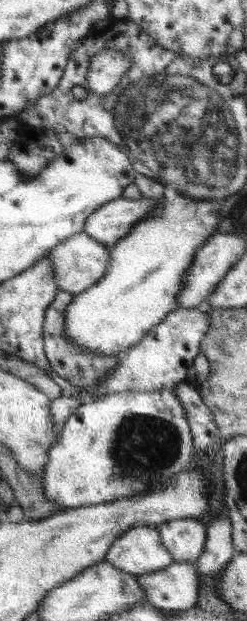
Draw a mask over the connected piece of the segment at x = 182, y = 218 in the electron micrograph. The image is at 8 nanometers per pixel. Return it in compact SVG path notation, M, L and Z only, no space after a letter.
M175 193L162 196L159 198L159 203L160 207L154 211L149 218L141 221L137 226L134 226L125 238L122 238L115 246L111 247L109 268L107 269L106 275L96 285L89 287L89 289L85 291L81 291L81 293L75 294L73 301L67 305L67 309L65 309L65 337L67 337L67 341L76 343L76 345L80 345L80 347L85 347L93 353L119 355L121 352L127 352L131 347L137 345L149 329L161 323L161 320L165 319L165 316L167 316L169 312L177 309L177 298L179 298L179 292L181 292L185 273L189 268L189 264L193 262L195 251L205 242L205 239L216 234L213 227L215 227L215 223L217 223L217 217L215 217L213 213L216 213L216 207L219 207L219 201L198 199L192 196L182 195L181 193Z

